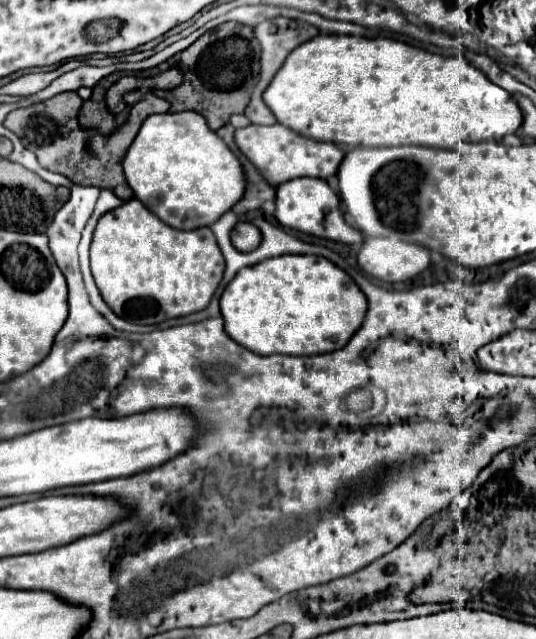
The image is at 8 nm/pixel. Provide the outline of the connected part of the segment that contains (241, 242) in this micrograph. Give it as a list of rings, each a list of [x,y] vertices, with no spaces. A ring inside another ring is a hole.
[[[237,222],[237,226],[231,232],[231,242],[237,246],[239,252],[251,252],[261,242],[261,232],[251,222]]]

